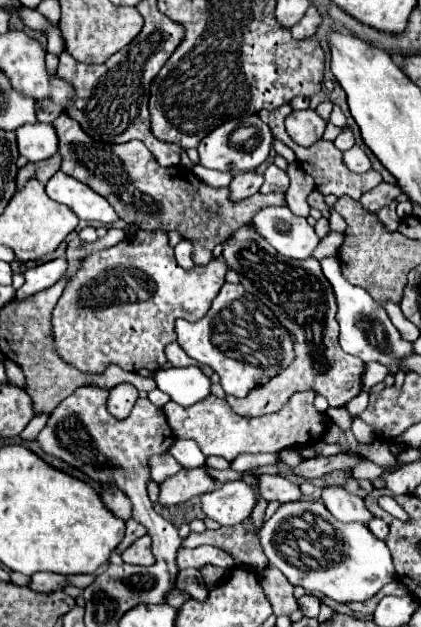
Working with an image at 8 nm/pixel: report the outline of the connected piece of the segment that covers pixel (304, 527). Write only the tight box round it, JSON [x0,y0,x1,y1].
[258,500,396,604]

